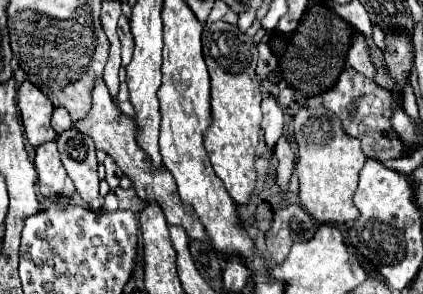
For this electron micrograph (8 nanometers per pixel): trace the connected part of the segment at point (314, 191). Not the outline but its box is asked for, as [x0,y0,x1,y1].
[293,99,367,223]

